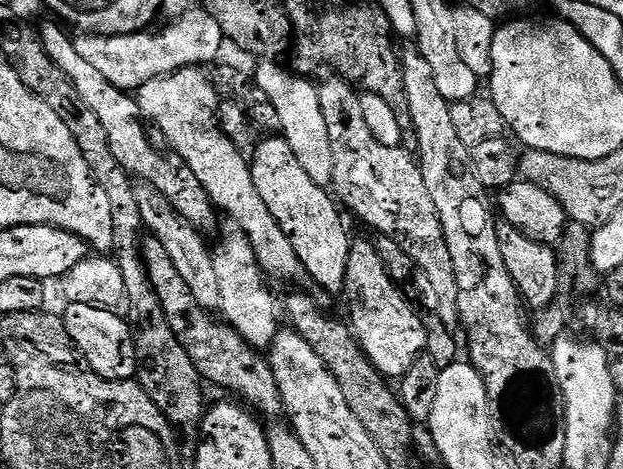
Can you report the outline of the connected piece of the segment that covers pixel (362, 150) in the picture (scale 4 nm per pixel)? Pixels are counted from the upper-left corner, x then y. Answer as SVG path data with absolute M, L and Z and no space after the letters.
M327 76L322 83L318 83L319 99L321 100L321 113L325 115L325 128L329 132L329 145L333 148L333 180L330 189L334 197L338 199L344 207L348 206L361 221L367 222L371 218L371 210L379 206L379 190L391 190L391 206L399 213L399 218L403 222L415 221L419 225L419 230L423 233L423 242L416 244L410 251L412 260L417 264L418 269L427 277L427 282L439 293L439 307L437 313L445 328L455 332L460 329L459 320L459 289L457 288L457 276L453 272L453 264L449 256L449 244L445 244L443 239L443 229L441 220L437 216L437 208L433 208L433 200L429 196L429 191L425 189L425 180L421 180L418 161L403 146L386 146L381 144L381 140L373 137L373 132L363 119L361 113L360 91L352 83L344 81L338 76Z

